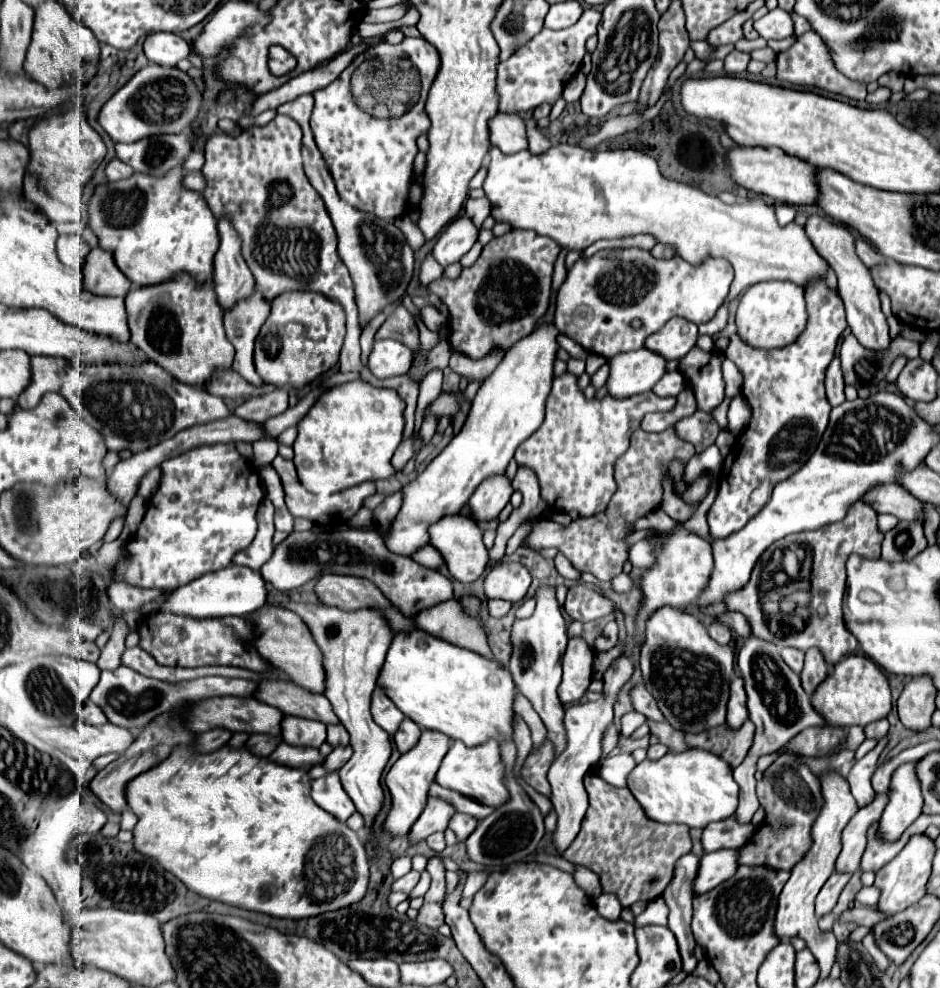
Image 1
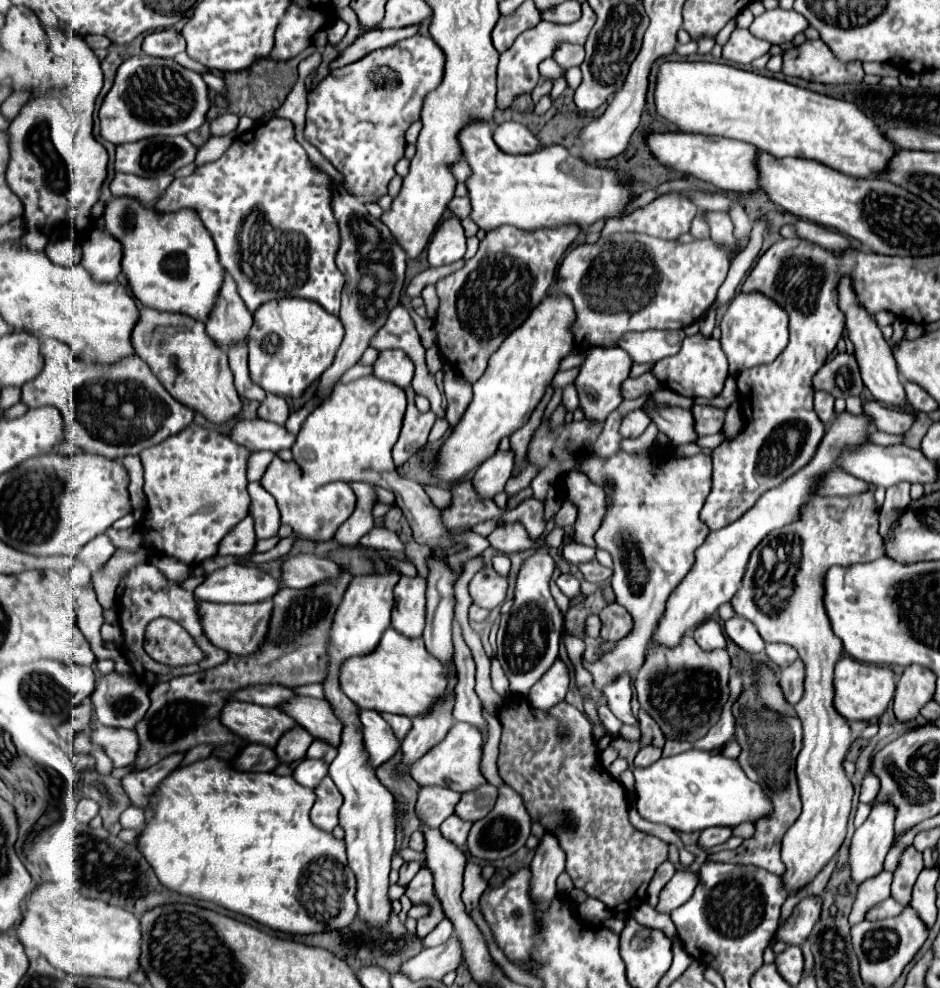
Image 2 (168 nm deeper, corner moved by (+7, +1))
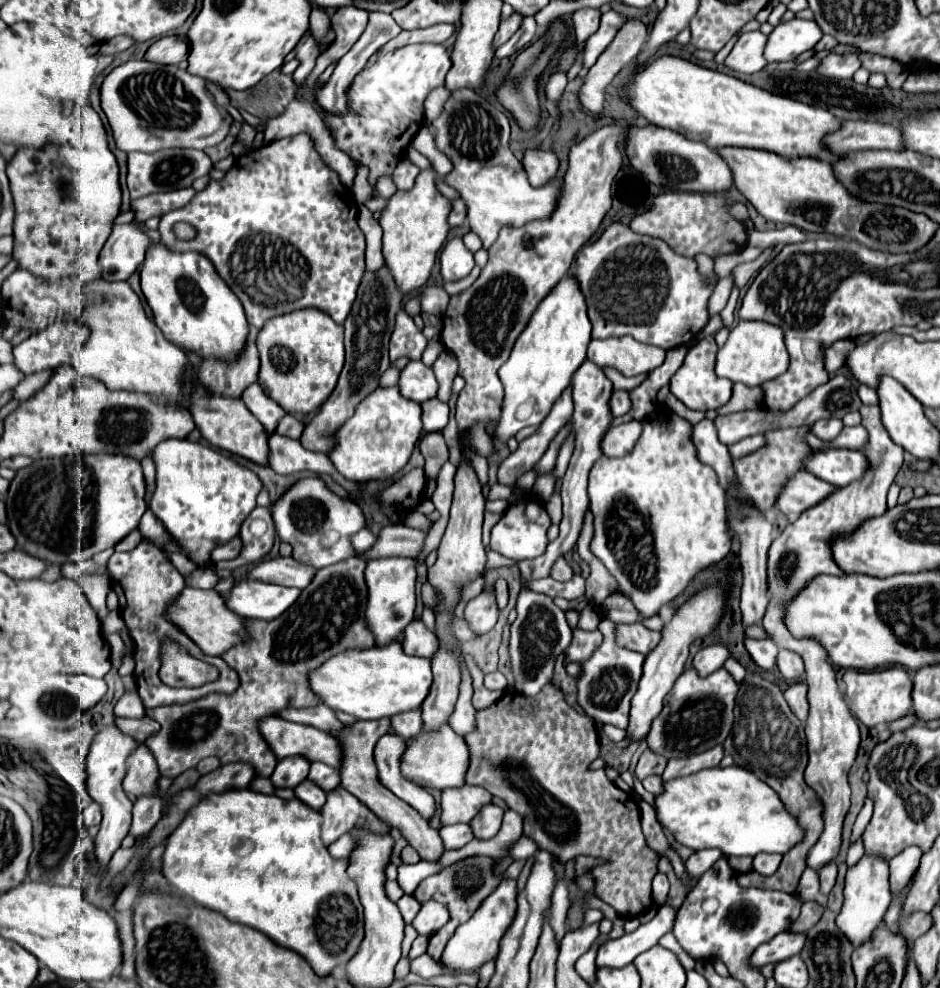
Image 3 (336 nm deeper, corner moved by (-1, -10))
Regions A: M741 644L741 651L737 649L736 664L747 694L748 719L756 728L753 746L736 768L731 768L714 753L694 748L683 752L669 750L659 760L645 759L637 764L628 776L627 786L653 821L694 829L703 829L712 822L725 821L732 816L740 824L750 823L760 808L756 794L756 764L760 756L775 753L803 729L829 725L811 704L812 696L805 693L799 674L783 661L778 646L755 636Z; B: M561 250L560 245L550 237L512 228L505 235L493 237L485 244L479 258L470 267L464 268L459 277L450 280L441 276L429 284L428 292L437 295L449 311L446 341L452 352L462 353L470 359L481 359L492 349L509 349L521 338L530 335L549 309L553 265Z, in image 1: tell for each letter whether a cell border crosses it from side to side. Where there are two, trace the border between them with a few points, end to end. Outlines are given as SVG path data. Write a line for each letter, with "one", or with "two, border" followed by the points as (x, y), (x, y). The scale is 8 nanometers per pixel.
A: two, border (732, 768), (732, 777), (739, 787), (734, 815)
B: one

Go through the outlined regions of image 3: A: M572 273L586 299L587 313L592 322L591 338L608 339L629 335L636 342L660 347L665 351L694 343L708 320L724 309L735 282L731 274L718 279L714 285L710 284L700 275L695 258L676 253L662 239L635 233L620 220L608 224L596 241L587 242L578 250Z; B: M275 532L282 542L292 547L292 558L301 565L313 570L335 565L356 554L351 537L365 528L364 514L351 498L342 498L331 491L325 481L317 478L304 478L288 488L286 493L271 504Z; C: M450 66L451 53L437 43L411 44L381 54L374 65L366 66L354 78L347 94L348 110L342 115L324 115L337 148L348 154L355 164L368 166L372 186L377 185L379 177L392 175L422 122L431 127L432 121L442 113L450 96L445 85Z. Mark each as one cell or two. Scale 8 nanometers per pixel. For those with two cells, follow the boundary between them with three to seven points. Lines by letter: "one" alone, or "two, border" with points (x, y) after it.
A: two, border (713, 285), (713, 290), (706, 305), (710, 317)
B: one
C: two, border (444, 84), (435, 87), (423, 100), (424, 121)

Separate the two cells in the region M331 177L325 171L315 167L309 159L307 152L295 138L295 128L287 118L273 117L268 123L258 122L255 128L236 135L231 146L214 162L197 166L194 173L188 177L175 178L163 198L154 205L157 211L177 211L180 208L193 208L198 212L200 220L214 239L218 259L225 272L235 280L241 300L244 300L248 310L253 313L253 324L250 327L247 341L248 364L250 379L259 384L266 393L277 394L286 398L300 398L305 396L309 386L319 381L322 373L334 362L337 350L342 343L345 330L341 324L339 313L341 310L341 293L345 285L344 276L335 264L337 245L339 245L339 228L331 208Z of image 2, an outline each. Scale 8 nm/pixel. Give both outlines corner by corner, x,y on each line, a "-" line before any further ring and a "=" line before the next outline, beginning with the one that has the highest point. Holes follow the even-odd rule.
273,117
268,123
258,122
255,128
236,135
231,146
218,160
197,166
194,173
188,177
175,178
163,193
163,198
154,207
157,211
177,211
180,208
188,207
198,212
200,220
214,239
220,264
224,267
225,272
228,272
235,280
241,300
244,300
251,313
254,313
258,307
270,300
298,297
317,302
330,314
339,315
345,279
335,264
337,245
339,245
339,228
337,228
337,222
331,208
330,182
331,177
327,176
325,171
315,167
304,147
296,141
295,128
292,122
287,118
=
298,297
270,300
253,313
253,324
246,340
250,379
266,393
277,394
285,399
304,397
309,386
319,381
322,373
334,362
344,333
339,315
330,314
317,302

